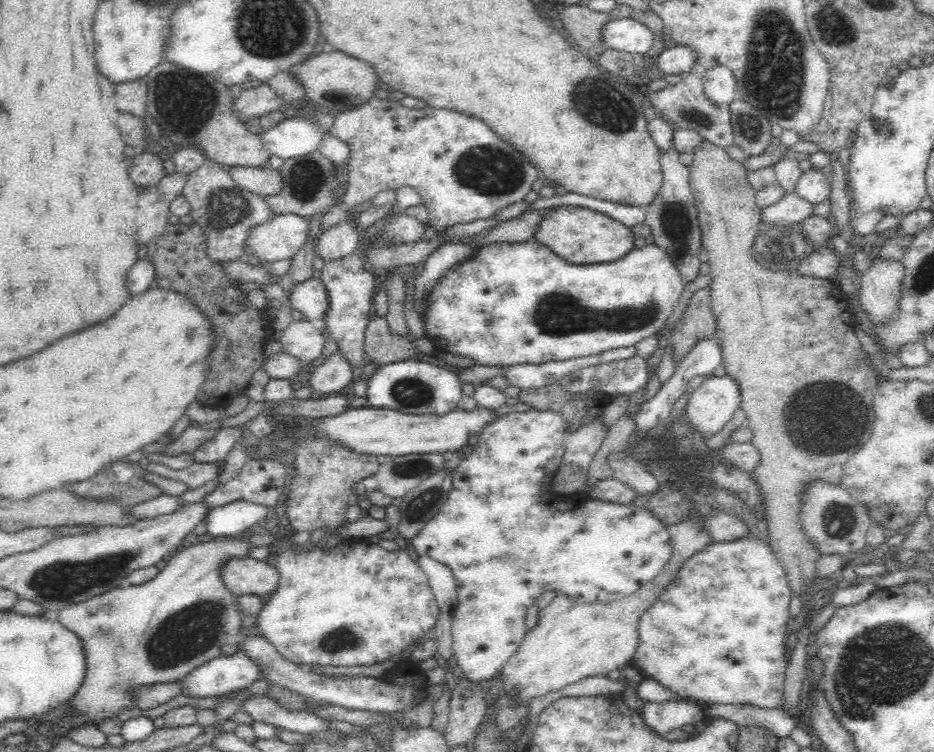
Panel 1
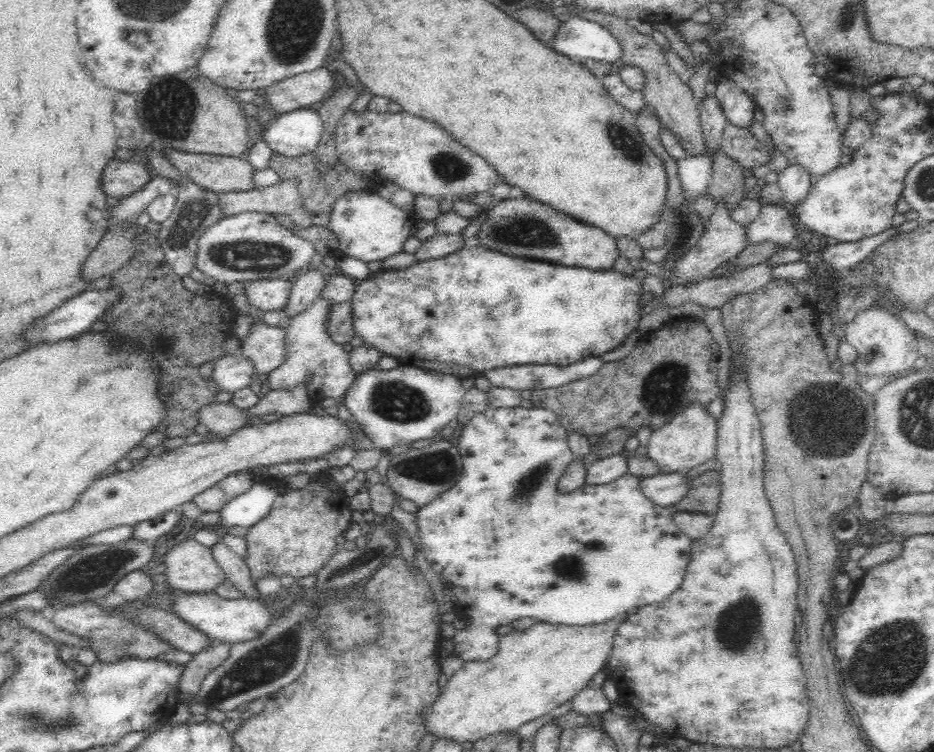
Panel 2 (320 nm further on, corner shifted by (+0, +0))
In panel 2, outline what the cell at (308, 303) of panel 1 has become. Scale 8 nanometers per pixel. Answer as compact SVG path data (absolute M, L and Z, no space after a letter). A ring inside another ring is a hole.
M266 279L246 282L244 295L248 297L248 303L254 311L278 311L281 312L288 304L290 292L292 292L293 279Z

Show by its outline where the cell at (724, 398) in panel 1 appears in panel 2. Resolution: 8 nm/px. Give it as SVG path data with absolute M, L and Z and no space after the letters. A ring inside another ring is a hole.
M692 404L683 409L668 424L653 429L647 455L666 473L687 472L691 468L715 458L717 447L717 420L708 414L707 408Z

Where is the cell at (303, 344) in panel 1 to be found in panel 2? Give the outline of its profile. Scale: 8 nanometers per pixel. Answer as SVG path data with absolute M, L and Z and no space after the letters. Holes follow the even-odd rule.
M256 319L254 330L237 340L240 343L239 355L254 363L258 375L274 370L286 358L286 330L279 326L268 326Z

